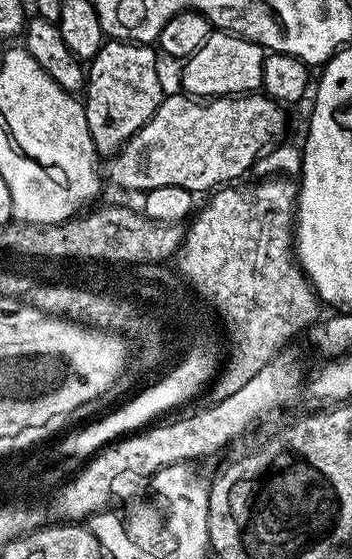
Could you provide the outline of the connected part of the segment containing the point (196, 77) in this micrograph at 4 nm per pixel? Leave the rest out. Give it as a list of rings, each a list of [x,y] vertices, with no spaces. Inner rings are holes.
[[[220,29],[214,30],[207,37],[207,41],[203,41],[200,49],[180,64],[180,90],[199,99],[218,99],[220,95],[260,92],[266,54],[265,48],[241,35],[231,35]]]

